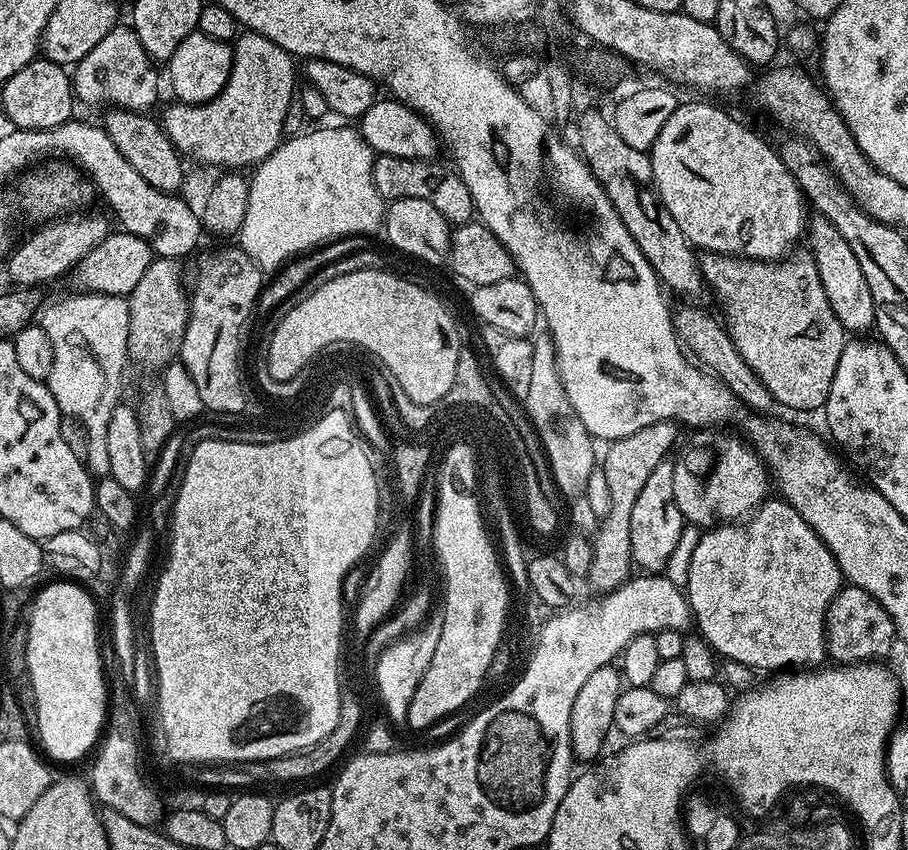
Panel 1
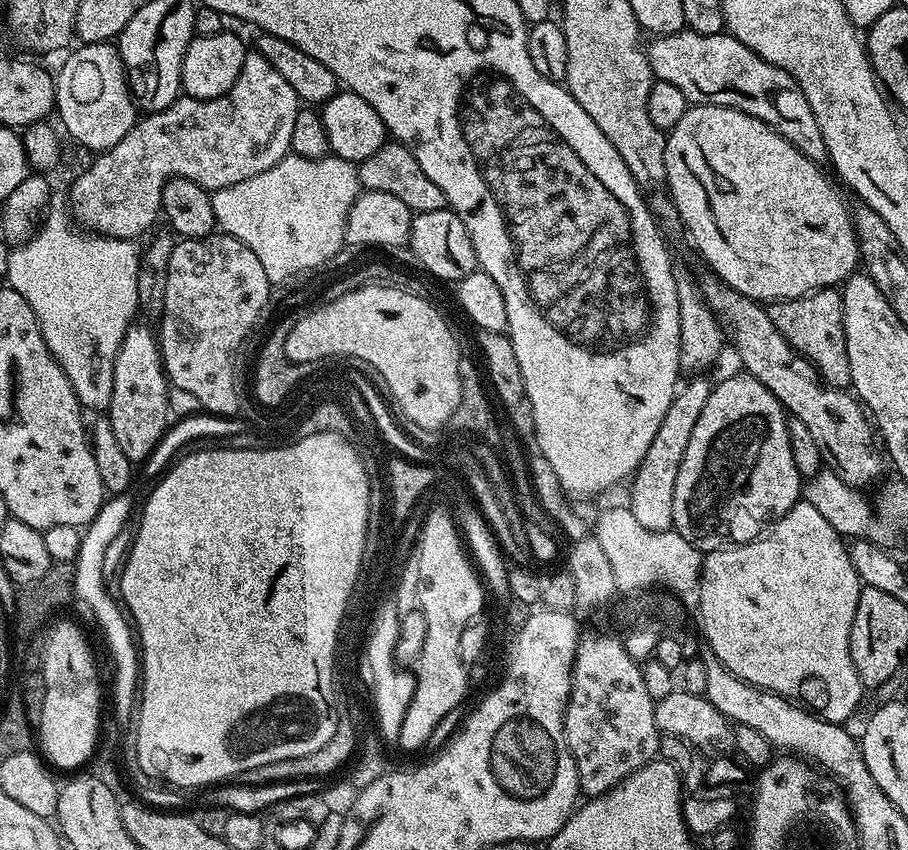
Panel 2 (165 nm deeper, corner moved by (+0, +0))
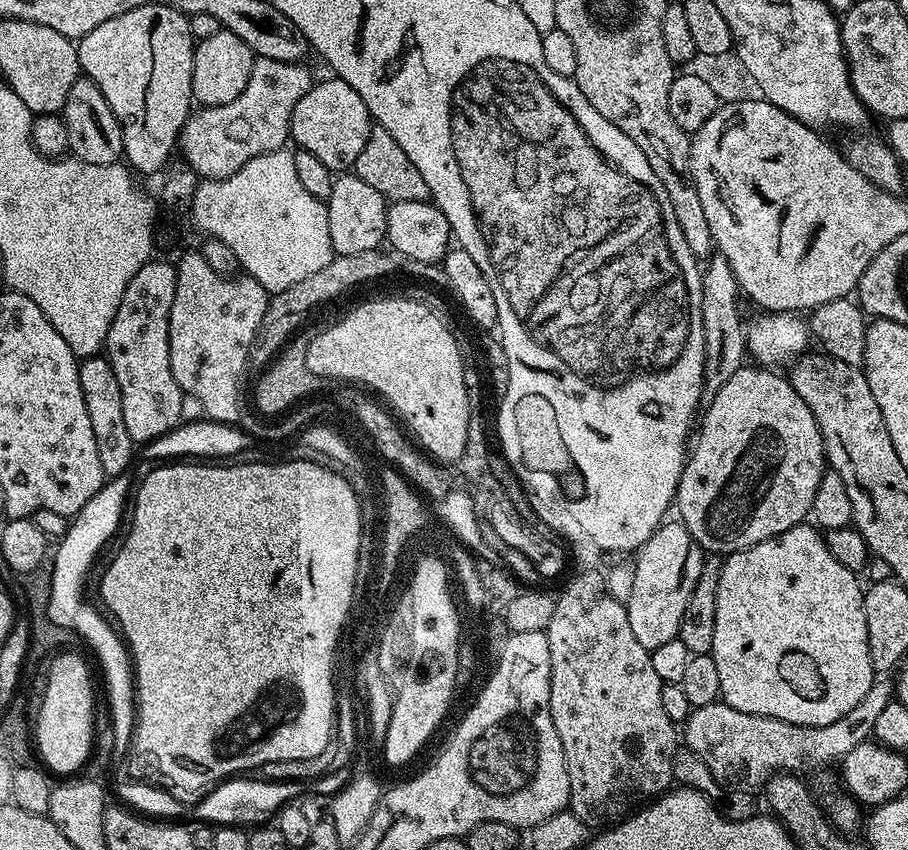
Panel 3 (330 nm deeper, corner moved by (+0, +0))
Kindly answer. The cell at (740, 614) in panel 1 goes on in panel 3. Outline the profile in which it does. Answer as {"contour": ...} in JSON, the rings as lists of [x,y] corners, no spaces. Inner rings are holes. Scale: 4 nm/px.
{"contour":[[[805,522],[766,542],[758,542],[740,552],[729,552],[723,557],[723,561],[722,574],[718,578],[718,610],[714,610],[714,646],[710,653],[718,666],[720,700],[734,706],[734,710],[742,710],[755,716],[778,718],[787,724],[801,724],[804,728],[821,728],[854,710],[854,706],[858,706],[858,702],[866,698],[866,690],[870,690],[874,679],[870,646],[866,638],[864,588],[856,581],[859,580],[857,573],[846,570],[846,566],[842,566],[842,562],[838,562],[838,558],[830,554],[821,529]]]}

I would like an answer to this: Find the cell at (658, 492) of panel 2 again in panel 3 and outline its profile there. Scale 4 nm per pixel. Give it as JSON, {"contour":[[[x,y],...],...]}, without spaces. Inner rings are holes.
{"contour":[[[720,253],[707,257],[702,268],[702,334],[704,335],[704,391],[703,395],[710,398],[732,375],[745,367],[746,324],[740,321],[740,304],[736,296],[741,295],[740,284],[730,270],[730,264]]]}

